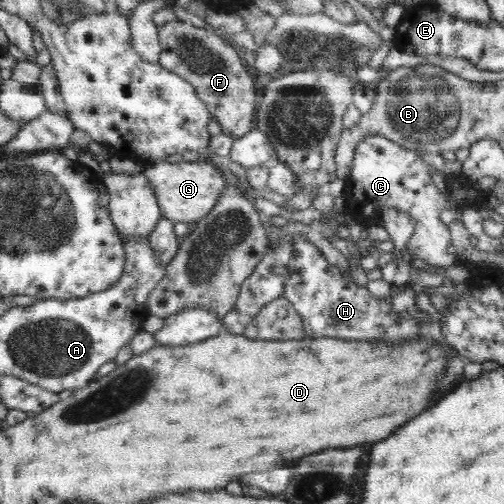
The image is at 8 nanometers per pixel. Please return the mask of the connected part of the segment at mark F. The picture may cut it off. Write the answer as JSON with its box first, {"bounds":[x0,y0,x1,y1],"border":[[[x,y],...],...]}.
{"bounds":[158,19,260,139],"border":[[[178,19],[160,26],[158,38],[162,48],[159,64],[186,79],[195,88],[210,115],[222,128],[226,128],[235,139],[255,129],[256,101],[260,91],[254,85],[255,79],[246,71],[242,52],[237,46],[209,29],[199,29]]]}

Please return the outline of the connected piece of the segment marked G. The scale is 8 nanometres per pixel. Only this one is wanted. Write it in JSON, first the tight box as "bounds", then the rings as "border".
{"bounds":[143,159,230,223],"border":[[[205,159],[174,164],[167,161],[148,163],[143,173],[153,187],[163,217],[174,223],[196,222],[210,214],[221,192],[230,185],[219,168]]]}

